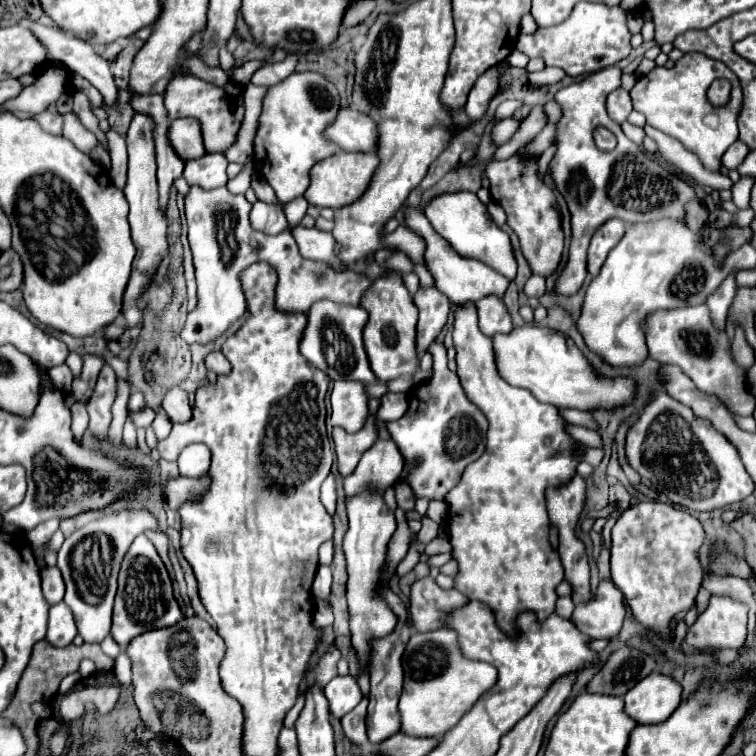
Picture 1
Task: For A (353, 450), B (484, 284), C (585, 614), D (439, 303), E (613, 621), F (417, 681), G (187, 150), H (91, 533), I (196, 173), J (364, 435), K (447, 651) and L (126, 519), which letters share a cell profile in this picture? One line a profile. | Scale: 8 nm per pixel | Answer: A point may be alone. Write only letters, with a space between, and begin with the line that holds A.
A J
B
C E
D
F K
G
H L
I

